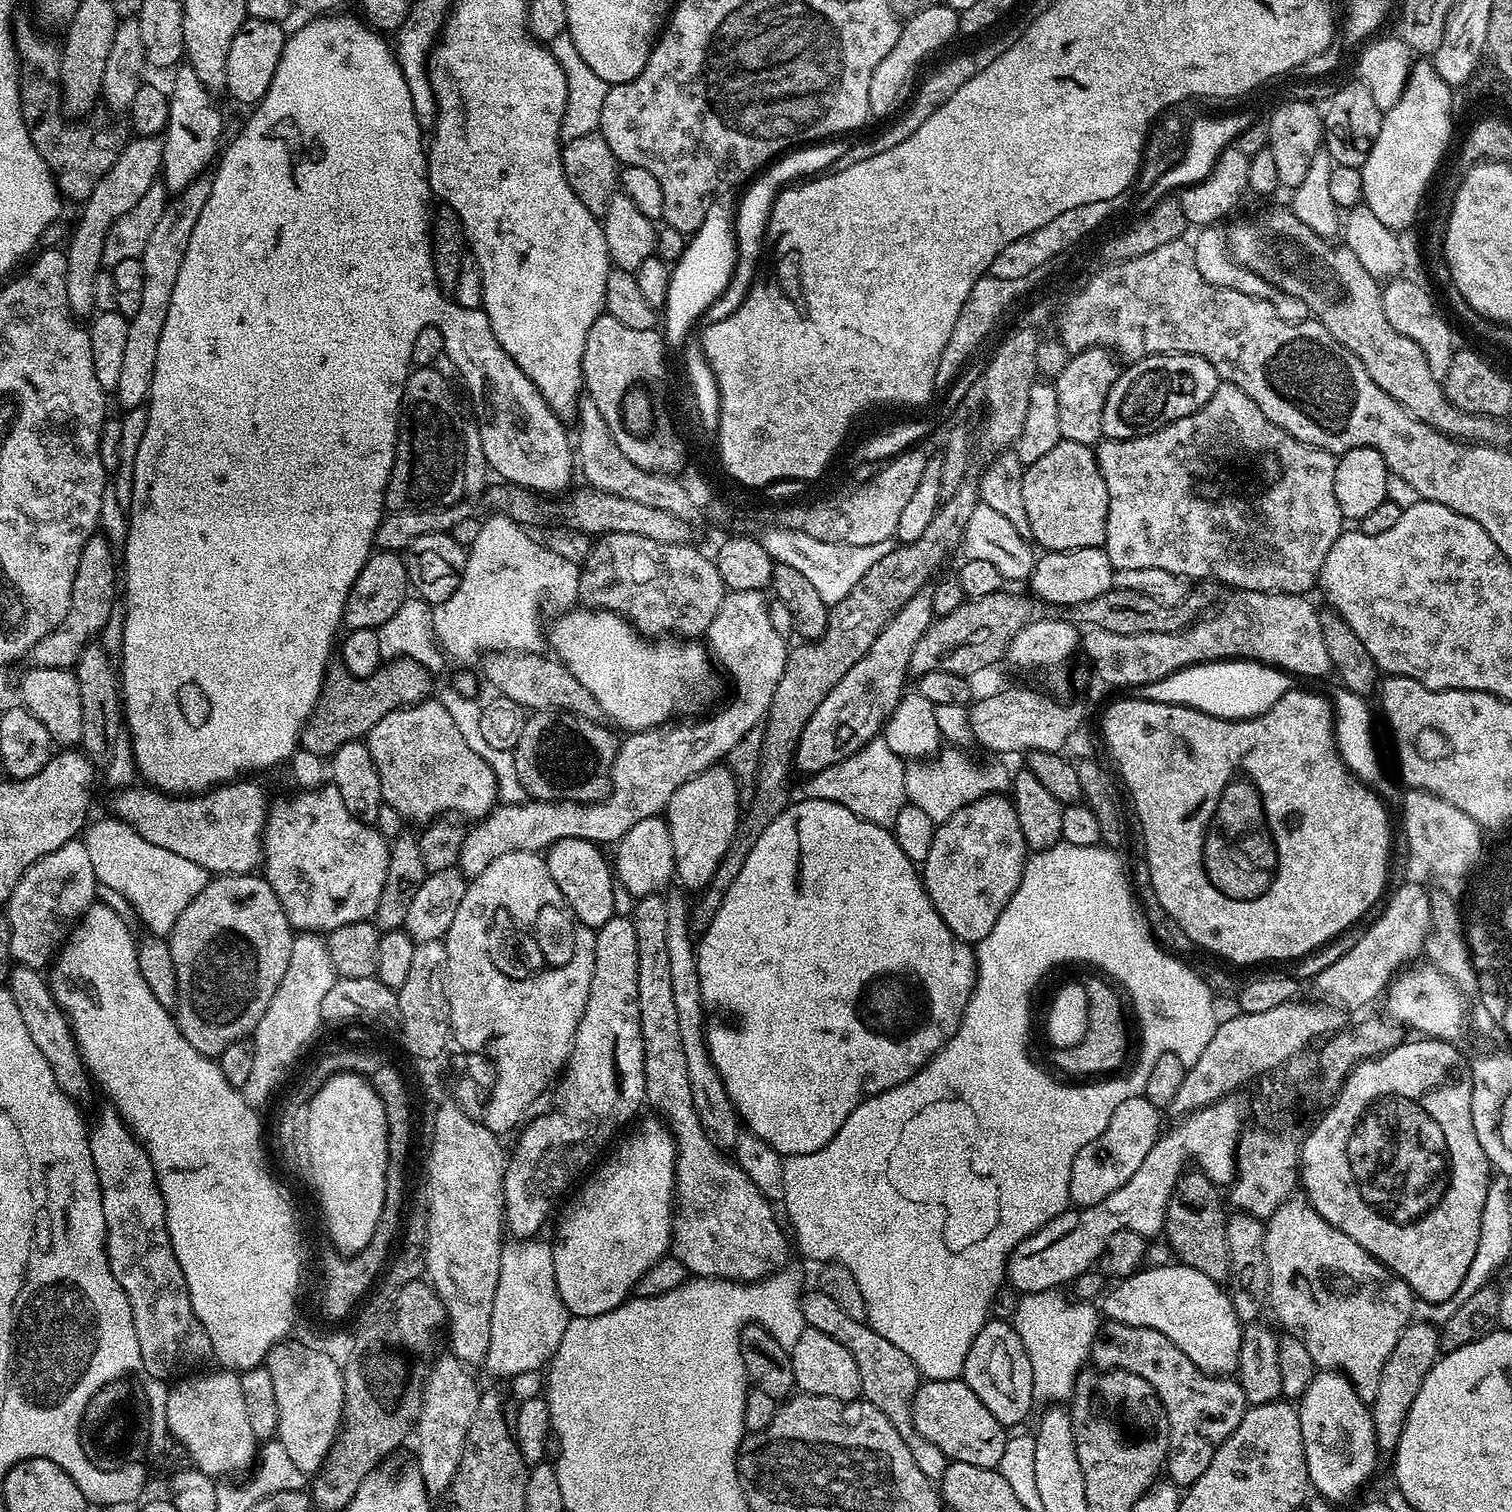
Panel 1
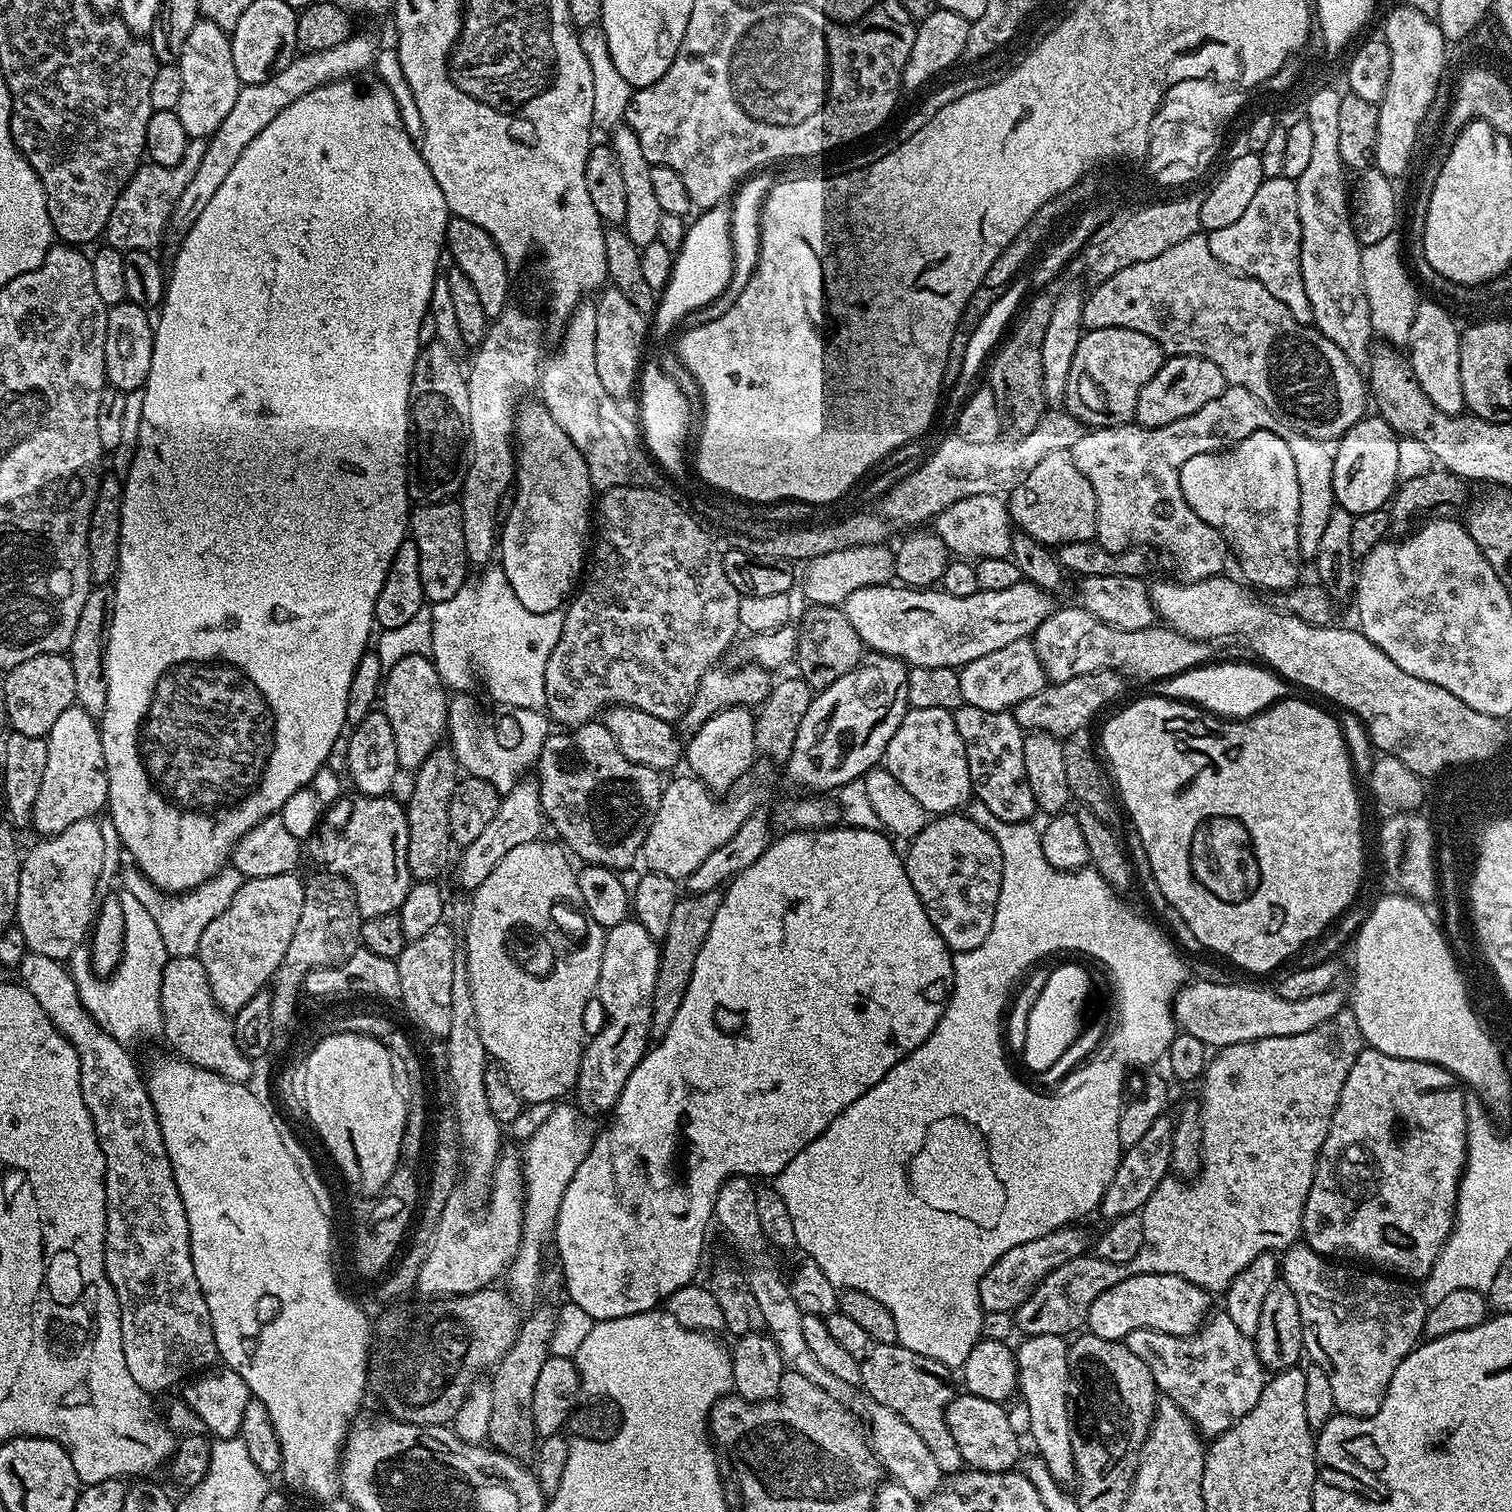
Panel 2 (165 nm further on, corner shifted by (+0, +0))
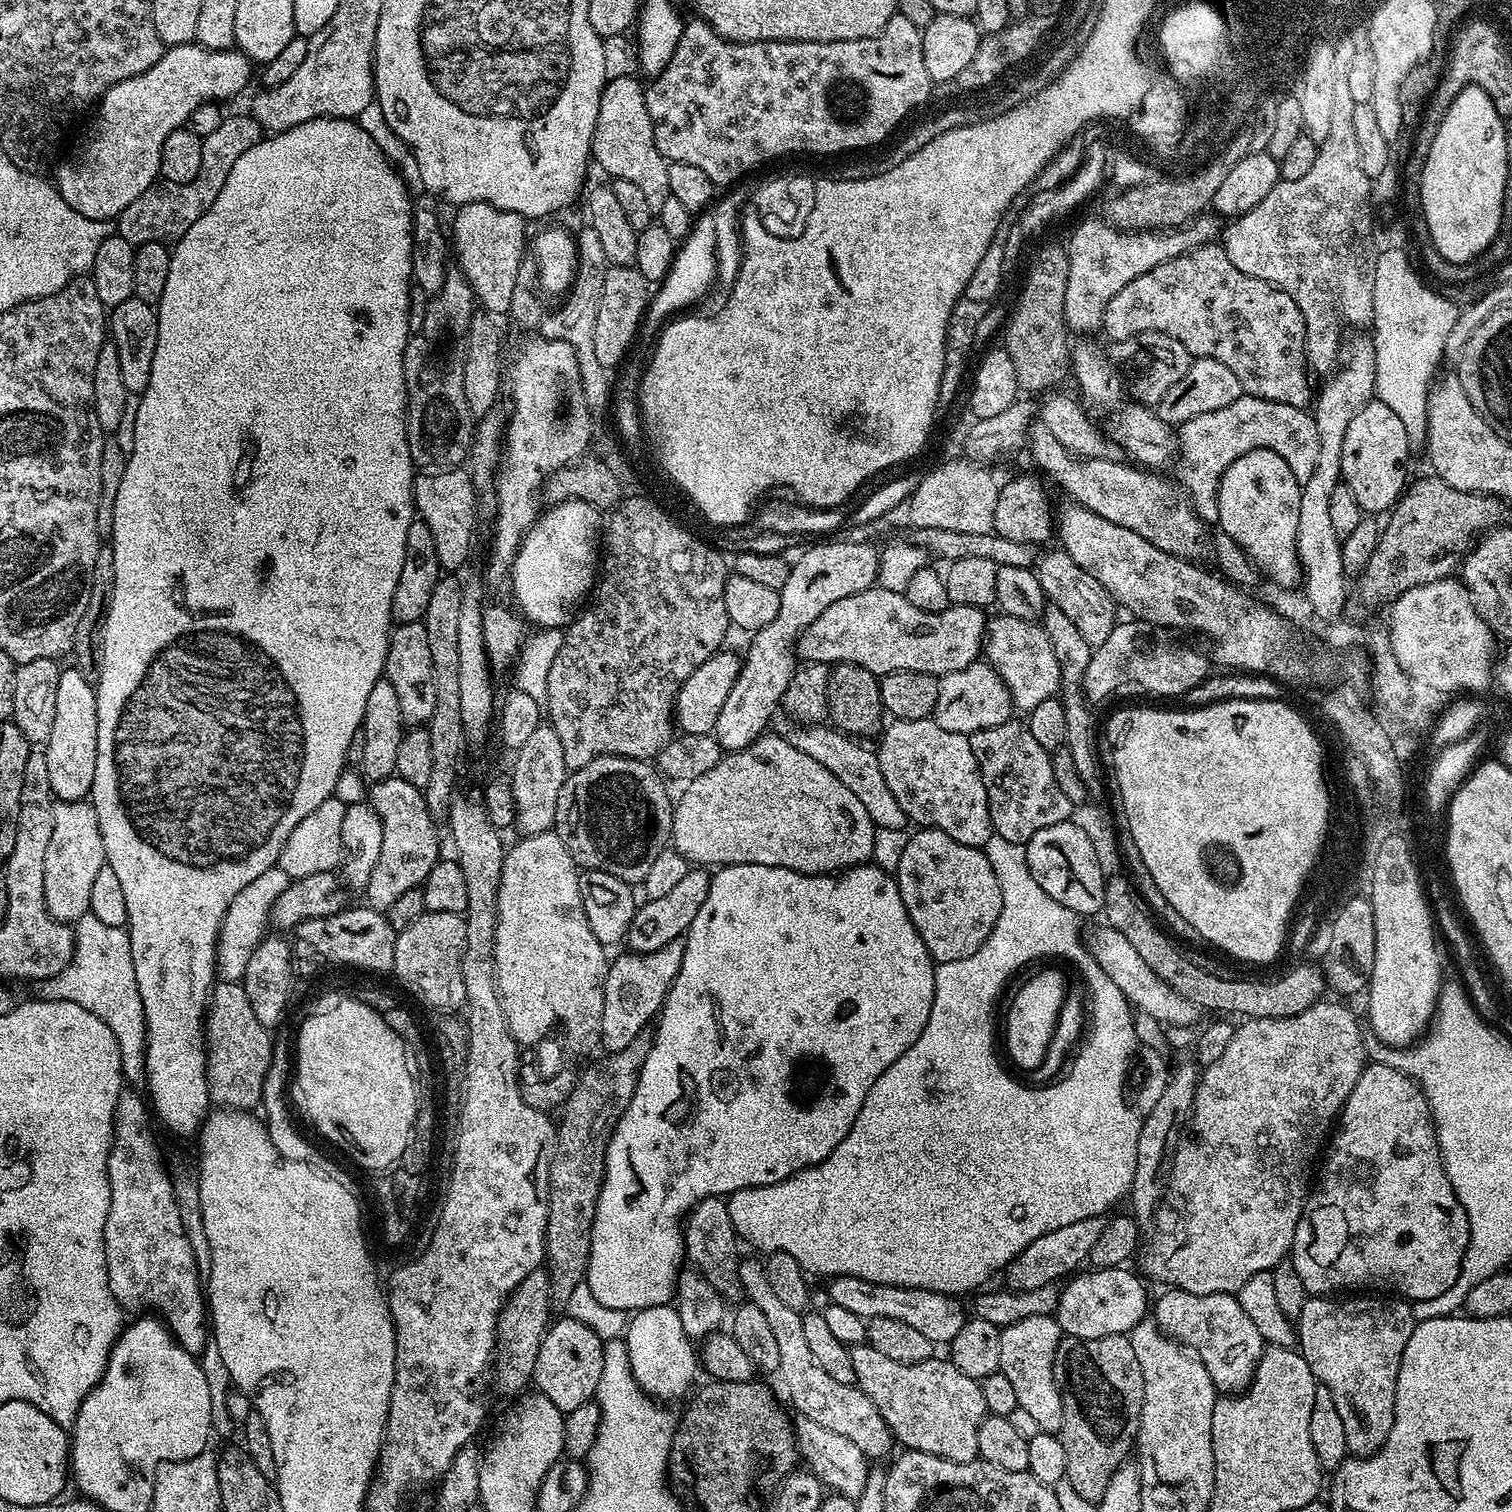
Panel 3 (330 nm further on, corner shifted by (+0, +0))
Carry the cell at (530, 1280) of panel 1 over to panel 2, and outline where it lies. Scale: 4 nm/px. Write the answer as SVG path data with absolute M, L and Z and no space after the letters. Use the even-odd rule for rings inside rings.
M555 1103L550 1115L542 1121L527 1140L520 1152L521 1174L523 1177L524 1206L523 1226L518 1252L506 1273L507 1287L511 1295L519 1301L530 1300L542 1284L544 1266L542 1254L548 1239L555 1233L558 1210L566 1186L570 1184L574 1172L586 1158L600 1131L595 1117L586 1116L571 1103Z

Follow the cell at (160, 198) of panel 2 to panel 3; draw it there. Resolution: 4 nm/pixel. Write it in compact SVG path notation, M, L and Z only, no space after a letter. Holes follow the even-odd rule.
M250 114L244 116L228 116L212 133L207 133L202 142L202 170L198 170L198 178L194 182L175 184L169 180L150 185L145 192L126 210L122 210L118 217L118 234L126 238L133 246L146 242L162 242L171 245L180 240L210 210L214 198L218 198L218 190L222 190L230 170L250 146L257 144L262 139L260 123Z

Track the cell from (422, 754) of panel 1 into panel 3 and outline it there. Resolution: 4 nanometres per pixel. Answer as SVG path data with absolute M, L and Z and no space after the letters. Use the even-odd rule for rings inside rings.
M415 620L393 627L392 635L388 638L384 676L394 686L405 725L427 725L430 714L434 714L437 696L434 686L434 661L430 655L430 641L426 639L426 626L423 622Z

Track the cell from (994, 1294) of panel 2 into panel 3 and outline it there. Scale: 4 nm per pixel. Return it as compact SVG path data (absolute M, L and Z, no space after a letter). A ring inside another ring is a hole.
M833 1276L827 1281L828 1296L844 1312L853 1312L867 1322L874 1318L894 1318L906 1322L914 1330L919 1330L925 1338L930 1338L934 1346L951 1345L952 1339L962 1330L966 1319L966 1308L959 1304L955 1295L947 1292L931 1292L929 1288L903 1288L893 1284L866 1282L866 1278L853 1276Z

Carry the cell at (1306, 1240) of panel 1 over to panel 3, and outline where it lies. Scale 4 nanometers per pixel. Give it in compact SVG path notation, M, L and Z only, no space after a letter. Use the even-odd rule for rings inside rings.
M1329 1294L1327 1296L1313 1296L1309 1295L1308 1299L1304 1301L1304 1305L1302 1306L1302 1314L1298 1317L1298 1351L1300 1355L1306 1358L1306 1362L1310 1366L1310 1370L1314 1373L1319 1383L1322 1383L1326 1386L1326 1390L1330 1390L1330 1398L1334 1398L1334 1406L1338 1406L1338 1415L1342 1418L1342 1426L1346 1426L1346 1446L1348 1447L1349 1453L1353 1457L1359 1458L1362 1456L1373 1456L1376 1451L1383 1446L1386 1442L1386 1438L1390 1434L1390 1426L1394 1426L1394 1410L1396 1409L1396 1383L1398 1382L1398 1370L1400 1369L1400 1363L1402 1362L1402 1354L1406 1350L1406 1342L1410 1342L1410 1334L1414 1334L1414 1330L1416 1329L1417 1321L1414 1318L1414 1314L1412 1313L1412 1304L1409 1303L1407 1299L1404 1298L1384 1298L1388 1300L1379 1300L1379 1295L1376 1294L1352 1294L1349 1300L1340 1300L1344 1298L1337 1298L1335 1295Z

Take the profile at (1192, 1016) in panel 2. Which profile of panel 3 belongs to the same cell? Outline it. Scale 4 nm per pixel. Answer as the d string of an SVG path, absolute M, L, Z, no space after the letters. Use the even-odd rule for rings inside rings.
M1099 922L1093 928L1085 929L1083 933L1083 942L1088 952L1098 962L1098 966L1102 966L1102 970L1106 970L1106 974L1116 986L1133 1009L1140 1009L1150 1014L1151 1017L1160 1020L1164 1026L1170 1024L1192 1024L1198 1015L1198 1009L1194 1002L1190 1002L1186 998L1182 998L1182 994L1178 994L1170 986L1166 986L1166 982L1162 982L1162 978L1158 978L1158 974L1154 974L1154 970L1150 970L1150 966L1146 966L1146 962L1142 962L1138 950L1134 950L1134 945L1128 941L1123 934L1118 934L1118 930L1114 930L1107 922Z

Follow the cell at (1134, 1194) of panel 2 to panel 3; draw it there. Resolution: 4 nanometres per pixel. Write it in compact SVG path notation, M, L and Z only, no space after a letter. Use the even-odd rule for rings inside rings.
M1091 1216L1082 1218L1082 1222L1070 1222L1070 1226L1050 1230L1050 1234L1042 1234L1042 1238L1034 1238L1034 1242L1030 1242L1030 1246L1026 1246L1026 1250L1022 1250L1022 1254L1014 1257L1003 1269L1002 1277L1008 1283L1005 1285L1011 1290L1038 1290L1038 1286L1071 1277L1081 1267L1079 1264L1088 1260L1090 1250L1094 1250L1094 1242L1102 1234L1105 1223L1104 1216Z

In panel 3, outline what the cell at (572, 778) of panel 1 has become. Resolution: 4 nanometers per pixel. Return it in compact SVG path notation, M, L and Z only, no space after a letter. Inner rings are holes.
M599 756L594 762L586 762L586 766L573 768L569 771L568 777L564 780L562 794L558 794L558 810L556 811L556 822L554 831L562 838L566 850L574 858L577 866L584 870L602 870L606 874L614 874L614 878L622 878L628 884L639 885L645 878L654 858L662 854L662 850L669 847L672 838L672 813L674 811L673 797L668 797L668 788L665 777L647 760L635 760L625 756Z

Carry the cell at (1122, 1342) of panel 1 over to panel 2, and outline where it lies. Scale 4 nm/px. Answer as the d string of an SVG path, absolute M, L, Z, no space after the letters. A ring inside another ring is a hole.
M1224 1311L1209 1315L1205 1325L1190 1336L1175 1336L1149 1328L1135 1328L1125 1336L1122 1343L1130 1350L1130 1354L1138 1354L1146 1366L1150 1366L1150 1374L1154 1378L1157 1389L1167 1399L1176 1403L1188 1415L1196 1431L1204 1438L1221 1436L1230 1426L1234 1426L1243 1416L1250 1414L1258 1402L1266 1383L1266 1370L1256 1353L1253 1337L1242 1334L1234 1322Z

